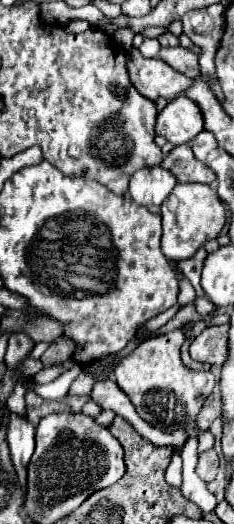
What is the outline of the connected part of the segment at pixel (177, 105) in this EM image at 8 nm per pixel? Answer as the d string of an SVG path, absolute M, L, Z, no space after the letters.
M184 94L168 102L168 106L158 114L156 120L156 134L164 136L168 142L176 146L188 144L202 130L204 130L202 112L198 104Z

